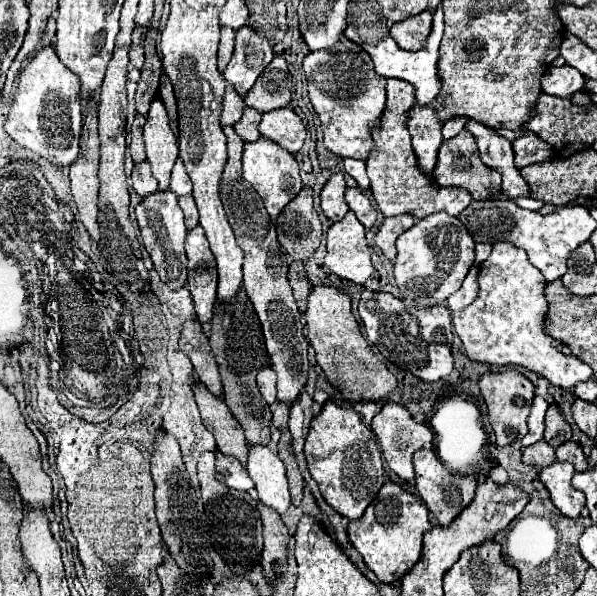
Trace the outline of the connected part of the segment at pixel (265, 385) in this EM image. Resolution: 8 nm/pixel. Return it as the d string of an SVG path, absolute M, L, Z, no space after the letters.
M272 368L258 372L258 390L268 404L276 402L276 372Z

